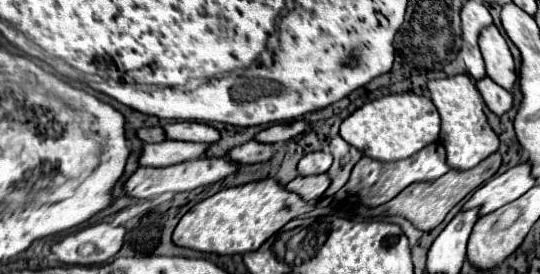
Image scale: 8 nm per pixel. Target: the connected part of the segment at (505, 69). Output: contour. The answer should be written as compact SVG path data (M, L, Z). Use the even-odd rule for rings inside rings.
M490 25L480 33L480 51L486 63L486 75L500 87L512 93L512 87L516 83L516 65L510 55L506 39L500 35L500 31Z

